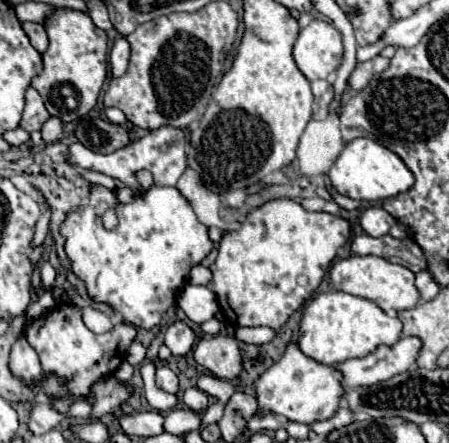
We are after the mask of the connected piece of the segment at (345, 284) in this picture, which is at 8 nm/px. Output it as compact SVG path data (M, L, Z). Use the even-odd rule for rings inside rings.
M355 255L349 259L337 261L331 269L331 287L345 291L345 293L351 293L351 295L357 295L357 297L363 297L363 299L369 299L375 305L379 305L385 313L415 309L421 301L419 291L415 287L413 271L409 271L403 265L385 261L381 257L371 257L371 255L367 255L367 257Z

